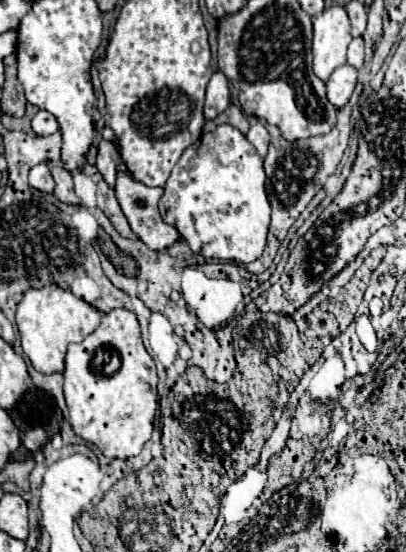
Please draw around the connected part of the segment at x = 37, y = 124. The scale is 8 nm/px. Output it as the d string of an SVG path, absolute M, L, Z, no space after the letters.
M39 111L33 121L31 121L31 127L37 135L51 135L51 133L57 133L57 119L49 113L49 111Z

